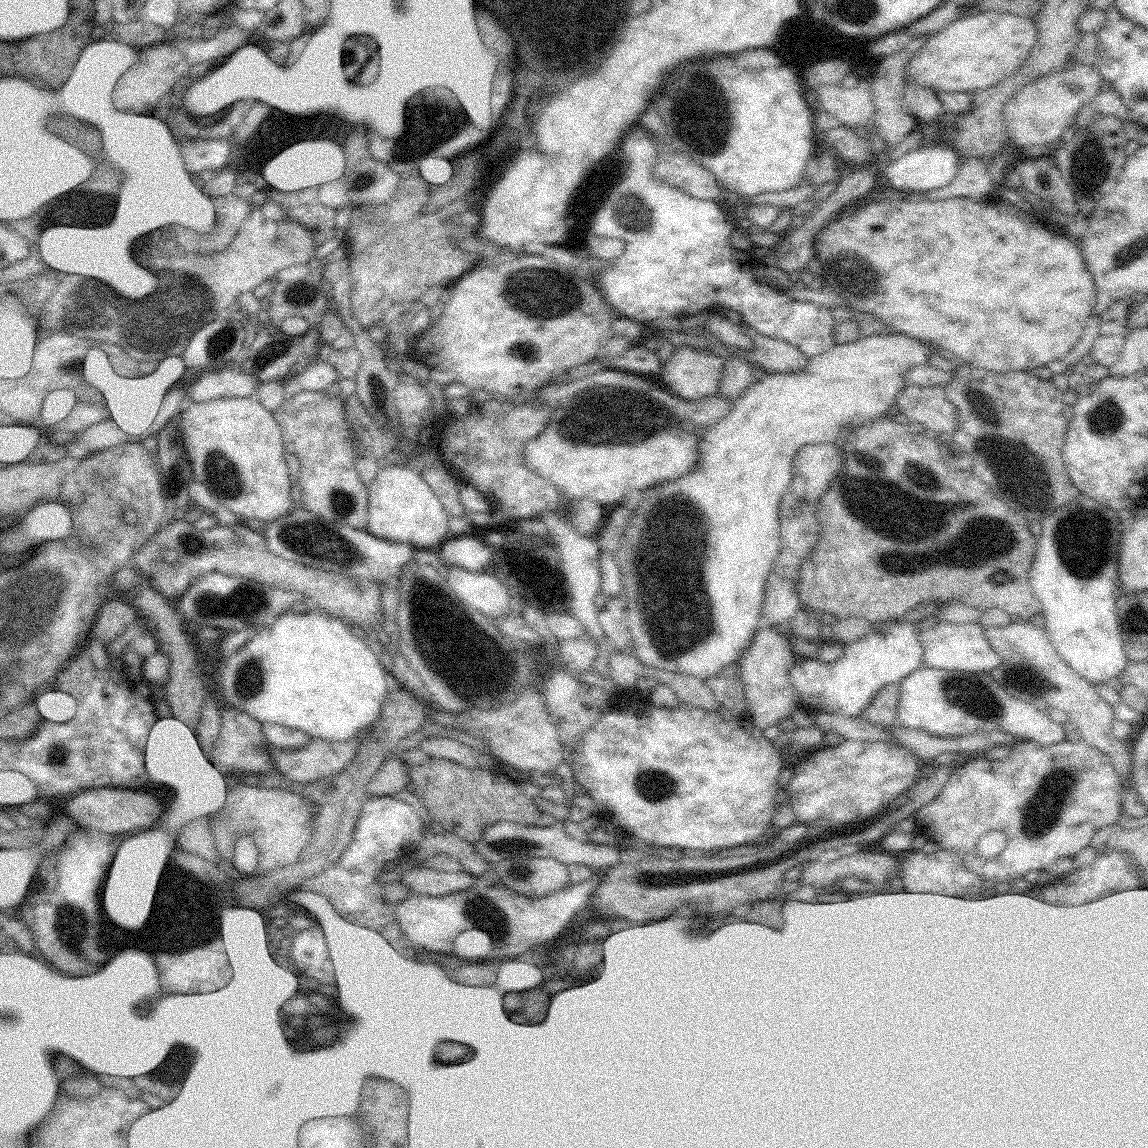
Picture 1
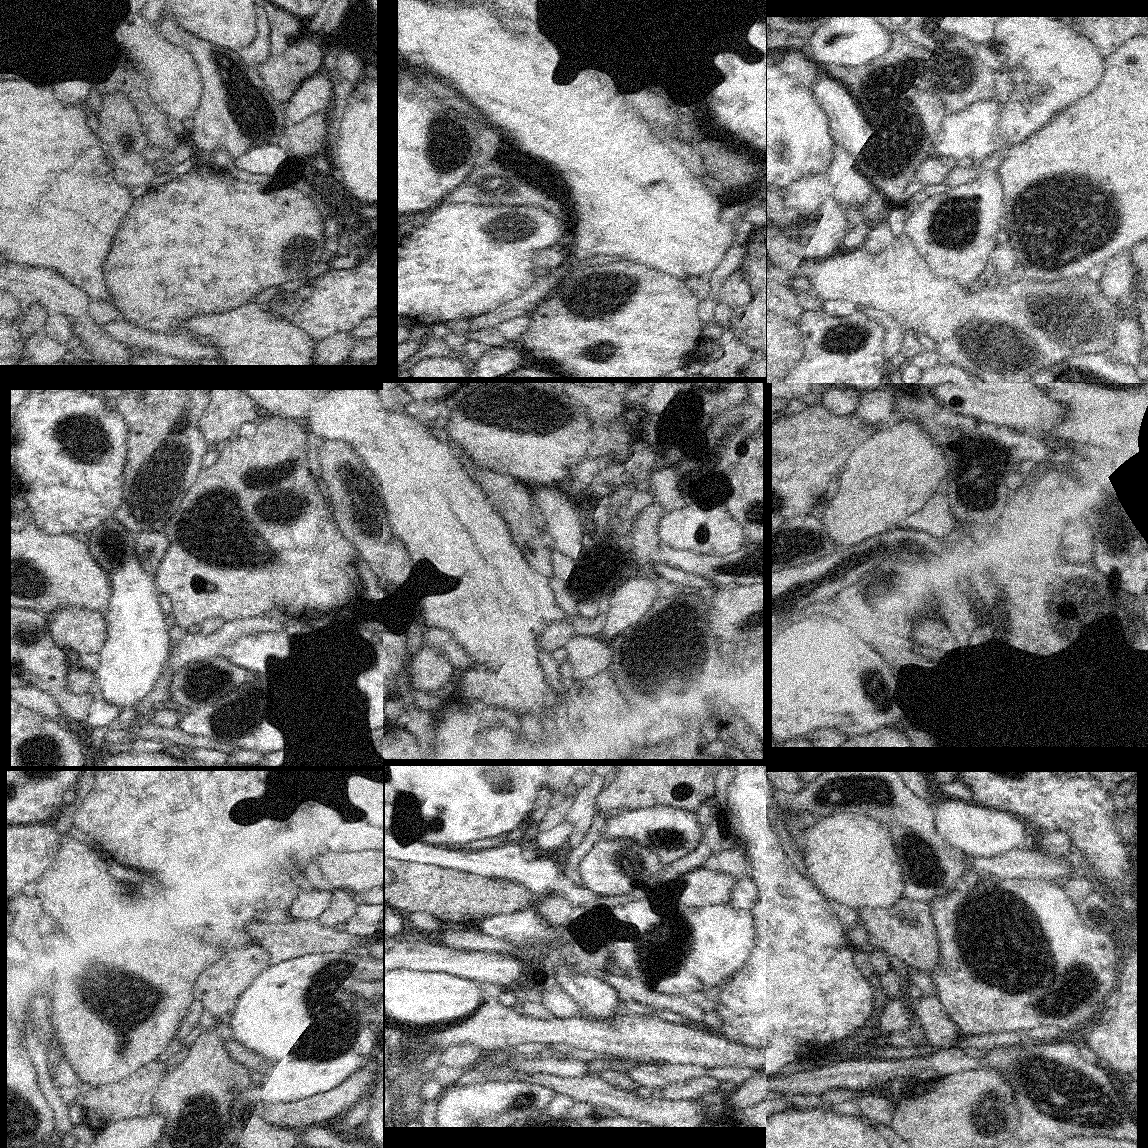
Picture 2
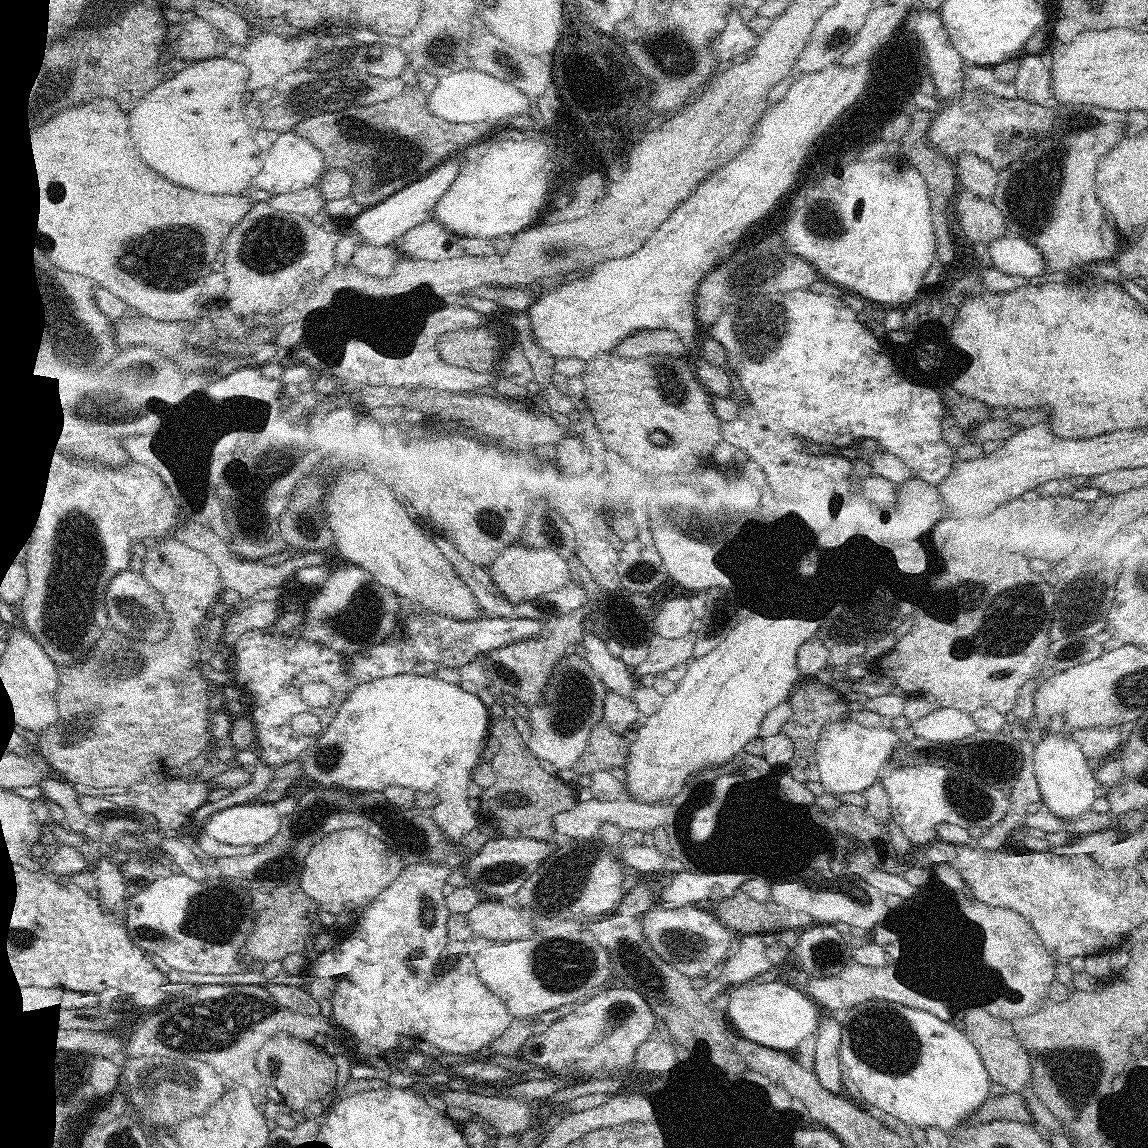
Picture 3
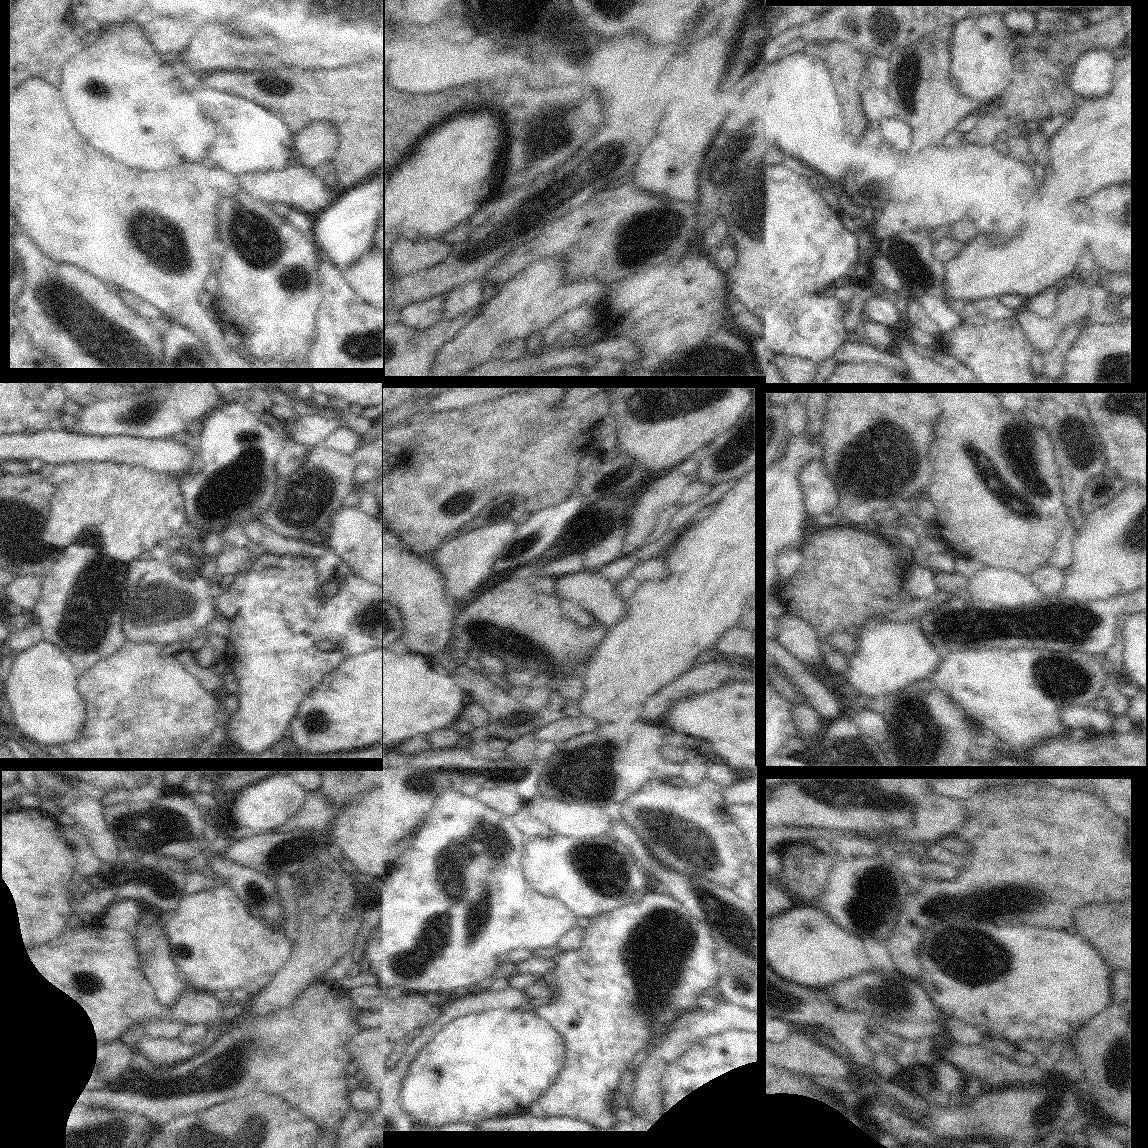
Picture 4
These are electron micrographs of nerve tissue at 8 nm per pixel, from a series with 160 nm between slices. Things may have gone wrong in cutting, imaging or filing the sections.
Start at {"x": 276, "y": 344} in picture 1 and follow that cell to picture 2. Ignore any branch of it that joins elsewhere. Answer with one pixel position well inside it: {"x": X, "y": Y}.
{"x": 980, "y": 458}

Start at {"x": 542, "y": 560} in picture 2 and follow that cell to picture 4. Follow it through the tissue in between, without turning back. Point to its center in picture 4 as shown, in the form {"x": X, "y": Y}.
{"x": 737, "y": 450}

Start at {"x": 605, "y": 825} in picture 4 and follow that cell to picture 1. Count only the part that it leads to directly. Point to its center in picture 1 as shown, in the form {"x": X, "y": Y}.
{"x": 420, "y": 880}

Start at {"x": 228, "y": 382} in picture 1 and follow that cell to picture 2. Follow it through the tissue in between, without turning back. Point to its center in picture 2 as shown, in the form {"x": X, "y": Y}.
{"x": 1001, "y": 400}

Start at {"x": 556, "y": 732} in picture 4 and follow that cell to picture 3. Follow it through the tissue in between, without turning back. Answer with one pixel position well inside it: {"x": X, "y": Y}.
{"x": 582, "y": 822}

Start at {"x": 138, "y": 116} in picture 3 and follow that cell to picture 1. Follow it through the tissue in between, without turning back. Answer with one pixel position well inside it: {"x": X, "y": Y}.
{"x": 143, "y": 78}

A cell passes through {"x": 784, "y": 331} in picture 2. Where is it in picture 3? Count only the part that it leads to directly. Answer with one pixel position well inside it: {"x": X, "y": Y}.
{"x": 478, "y": 349}

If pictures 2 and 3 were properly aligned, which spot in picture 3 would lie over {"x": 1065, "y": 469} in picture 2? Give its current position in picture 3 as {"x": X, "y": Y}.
{"x": 153, "y": 499}

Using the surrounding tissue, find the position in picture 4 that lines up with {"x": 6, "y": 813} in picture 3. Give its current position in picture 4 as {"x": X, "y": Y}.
{"x": 24, "y": 826}

